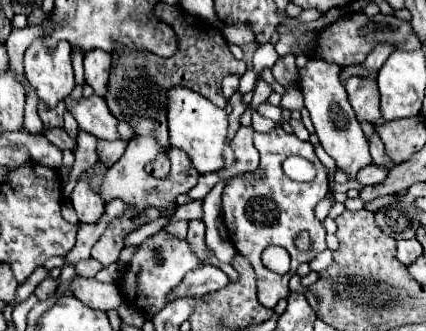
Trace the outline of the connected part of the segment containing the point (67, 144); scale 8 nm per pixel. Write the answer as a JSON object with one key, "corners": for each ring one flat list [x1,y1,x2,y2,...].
{"corners":[[59,128,59,130,45,130,43,132,43,136,51,142,51,144,55,144,57,148,71,148,71,150,75,150,75,142,67,136,67,132,63,130,63,128]]}

